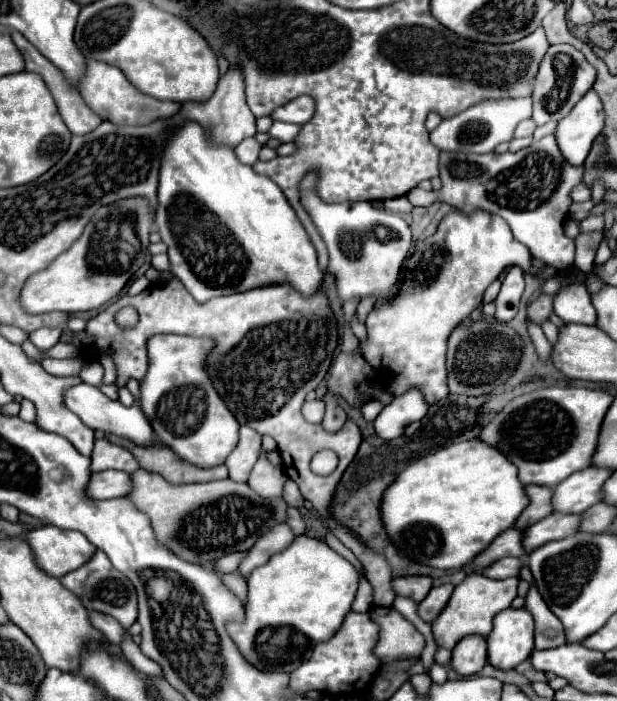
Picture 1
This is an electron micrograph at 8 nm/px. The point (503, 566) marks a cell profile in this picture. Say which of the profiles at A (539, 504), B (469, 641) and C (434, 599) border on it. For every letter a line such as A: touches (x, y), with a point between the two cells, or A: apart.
A: apart
B: apart
C: apart

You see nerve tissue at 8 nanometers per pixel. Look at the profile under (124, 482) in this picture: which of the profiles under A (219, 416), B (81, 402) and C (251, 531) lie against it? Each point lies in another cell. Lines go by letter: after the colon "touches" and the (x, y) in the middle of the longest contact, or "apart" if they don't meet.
A: apart
B: apart
C: touches (132, 484)

